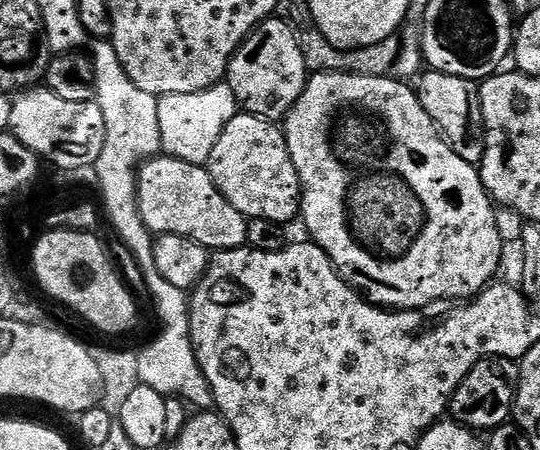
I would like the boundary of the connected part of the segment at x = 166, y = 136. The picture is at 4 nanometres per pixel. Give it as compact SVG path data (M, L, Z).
M226 82L215 84L205 91L191 94L169 94L158 99L158 122L161 127L162 151L179 161L206 165L212 156L222 130L238 115L239 107L232 88Z

